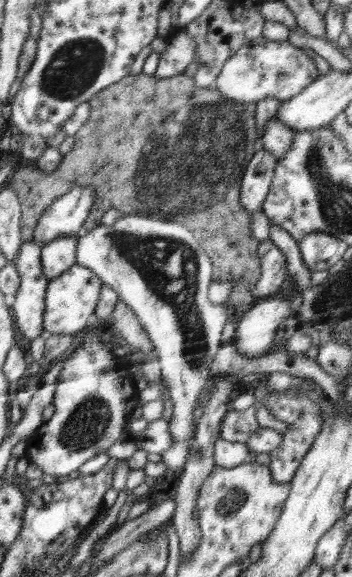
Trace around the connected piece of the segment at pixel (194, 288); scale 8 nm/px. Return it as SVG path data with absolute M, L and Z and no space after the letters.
M132 214L132 216L120 217L117 219L115 223L110 225L102 224L100 226L94 227L94 230L90 230L90 232L86 232L82 236L78 238L78 246L76 246L76 263L82 266L86 266L87 269L92 270L94 274L103 282L104 285L110 286L116 290L116 293L119 294L119 300L127 304L138 317L138 320L141 322L146 334L148 334L148 338L150 342L152 342L152 346L154 346L153 350L158 353L158 358L160 359L160 369L162 373L162 380L167 384L167 388L170 388L171 394L170 399L172 400L172 404L174 408L172 408L172 418L169 422L170 433L173 435L173 443L166 452L162 452L161 461L166 464L167 471L172 470L175 475L183 470L186 461L188 460L188 453L190 452L190 445L192 443L192 439L194 438L194 429L196 427L193 426L193 412L196 407L198 407L198 400L200 398L200 393L204 388L204 385L207 380L210 379L208 375L208 370L210 364L213 362L213 359L222 348L220 342L220 336L222 334L222 330L224 328L224 324L227 320L230 319L232 308L226 306L226 304L212 304L208 301L208 288L209 284L213 280L212 276L212 261L208 258L206 251L200 246L200 243L194 238L194 235L188 228L182 226L179 222L167 221L167 220L158 220L152 218L150 215L146 214L142 216L142 214Z

